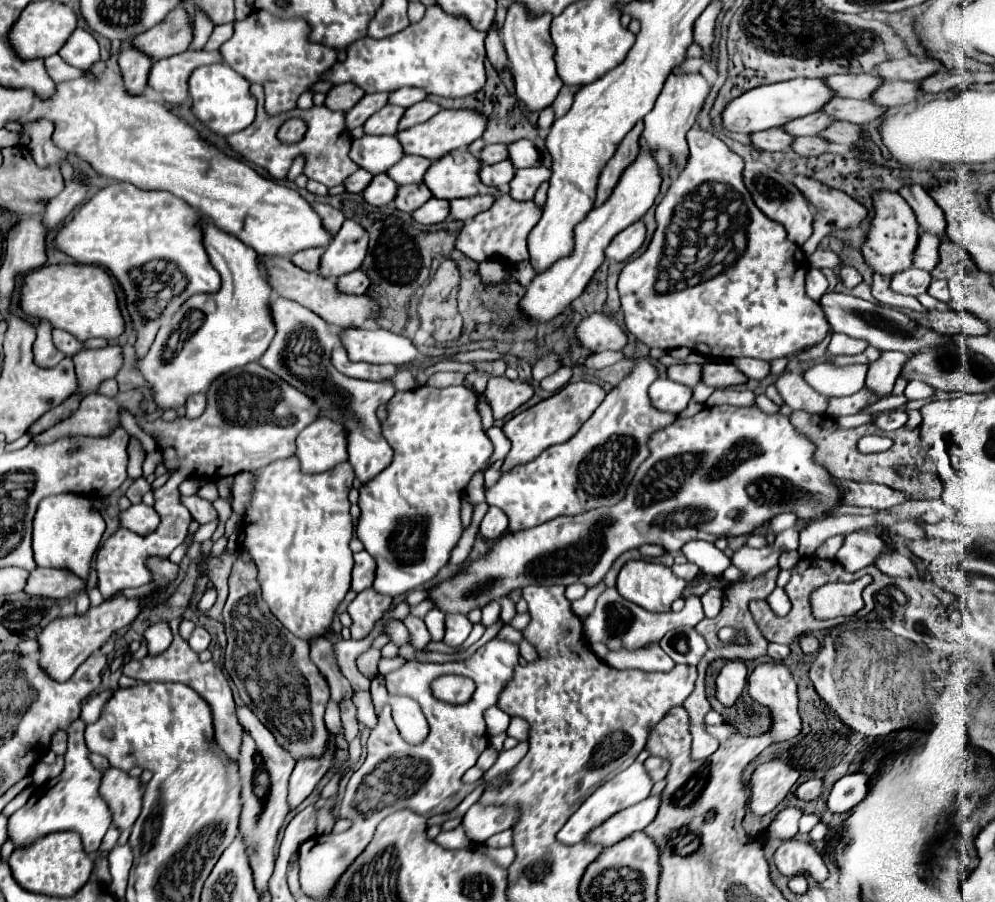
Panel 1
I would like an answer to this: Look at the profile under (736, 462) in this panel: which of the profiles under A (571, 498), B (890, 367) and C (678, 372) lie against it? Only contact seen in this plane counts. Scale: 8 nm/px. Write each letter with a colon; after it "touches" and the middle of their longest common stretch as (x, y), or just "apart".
A: touches (601, 506)
B: apart
C: apart

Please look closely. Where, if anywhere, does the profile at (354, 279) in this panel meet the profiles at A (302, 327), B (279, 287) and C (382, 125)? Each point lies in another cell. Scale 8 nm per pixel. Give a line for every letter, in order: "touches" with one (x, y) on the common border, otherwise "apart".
A: apart
B: touches (346, 292)
C: apart

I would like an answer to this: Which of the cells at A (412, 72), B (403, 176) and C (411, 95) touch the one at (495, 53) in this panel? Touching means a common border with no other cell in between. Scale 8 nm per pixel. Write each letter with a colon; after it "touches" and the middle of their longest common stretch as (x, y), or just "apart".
A: touches (484, 45)
B: apart
C: apart

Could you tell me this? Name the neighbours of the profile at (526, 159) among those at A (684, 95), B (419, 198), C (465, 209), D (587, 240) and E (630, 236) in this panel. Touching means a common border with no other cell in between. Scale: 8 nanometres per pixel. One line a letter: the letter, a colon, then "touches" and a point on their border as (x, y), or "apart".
A: apart
B: apart
C: apart
D: apart
E: apart

